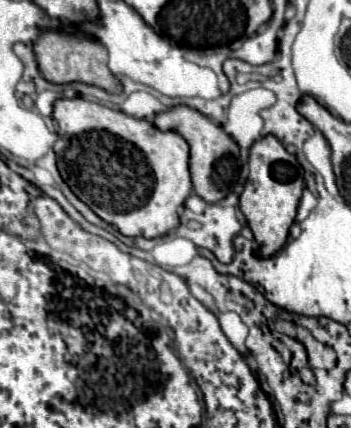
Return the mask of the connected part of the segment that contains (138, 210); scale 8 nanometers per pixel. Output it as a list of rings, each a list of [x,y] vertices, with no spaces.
[[[82,97],[56,99],[54,121],[58,125],[58,141],[54,145],[58,171],[72,193],[84,201],[98,217],[118,227],[128,237],[160,237],[178,227],[178,209],[192,191],[188,169],[188,143],[176,131],[160,131],[146,119],[130,117],[122,111],[104,107]]]

